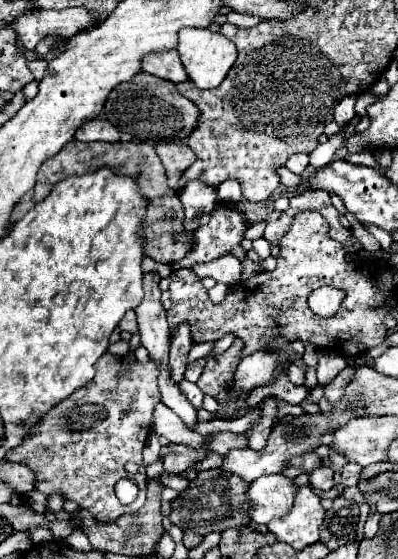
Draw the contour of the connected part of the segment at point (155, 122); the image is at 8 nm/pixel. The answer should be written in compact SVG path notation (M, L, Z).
M139 72L133 80L123 82L111 90L103 114L119 132L129 132L143 142L151 140L157 144L161 142L185 144L185 138L195 130L199 122L201 110L191 100L181 96L173 82Z

